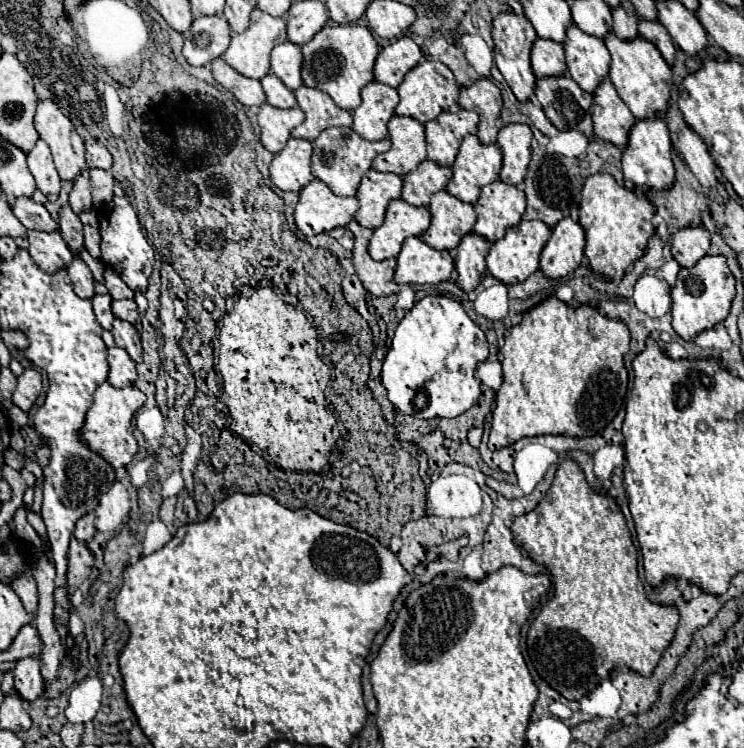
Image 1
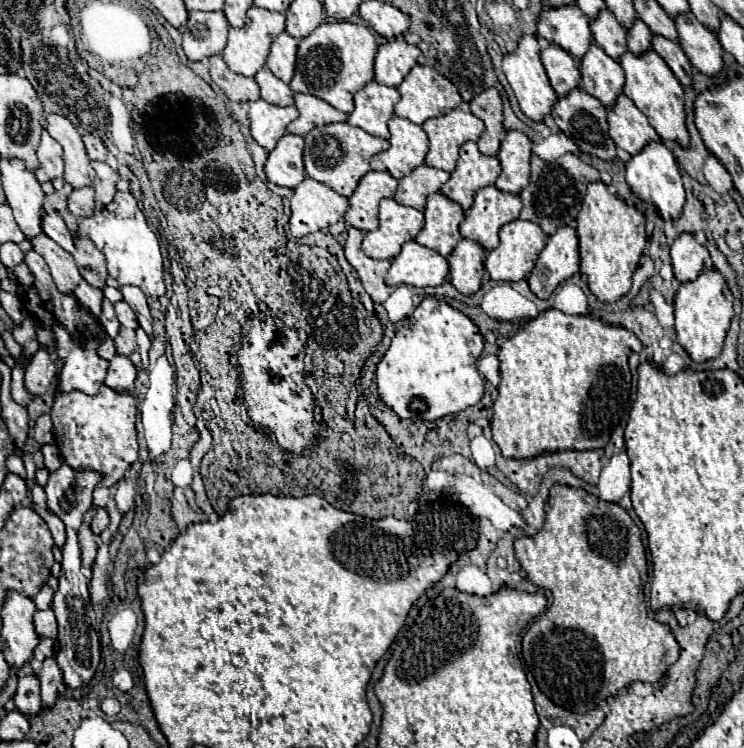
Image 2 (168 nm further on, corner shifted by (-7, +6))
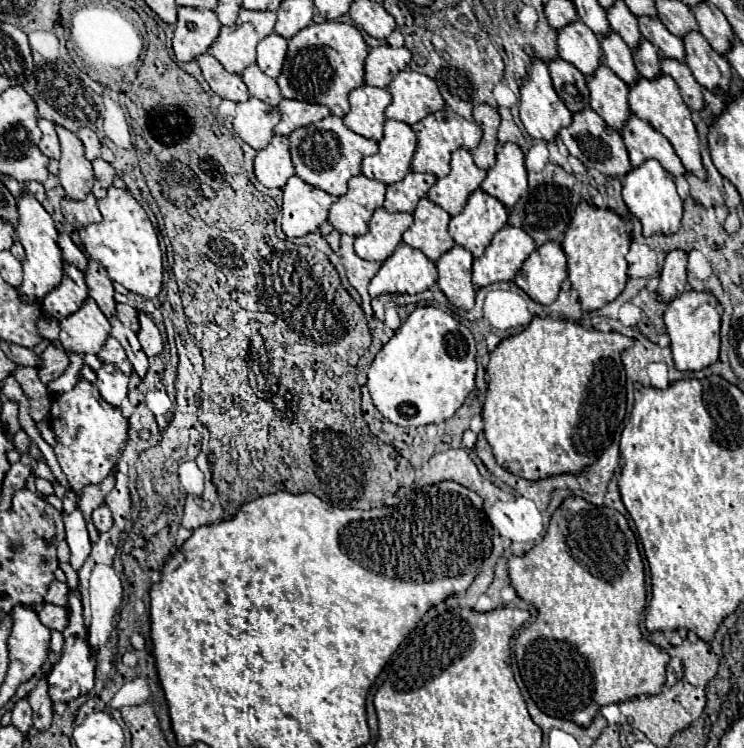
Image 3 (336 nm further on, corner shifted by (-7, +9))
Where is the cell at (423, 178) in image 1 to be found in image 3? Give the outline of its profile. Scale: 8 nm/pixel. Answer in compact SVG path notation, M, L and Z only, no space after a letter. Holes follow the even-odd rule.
M408 173L402 181L388 185L384 209L390 213L412 213L416 203L426 197L428 189L434 185L436 177L428 173Z

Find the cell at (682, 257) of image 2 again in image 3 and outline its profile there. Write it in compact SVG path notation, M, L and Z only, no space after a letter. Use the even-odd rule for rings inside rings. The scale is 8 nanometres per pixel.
M684 251L668 253L656 289L658 301L670 303L672 299L676 299L676 295L682 295L686 291L686 279L688 279L686 263L688 263L688 255Z

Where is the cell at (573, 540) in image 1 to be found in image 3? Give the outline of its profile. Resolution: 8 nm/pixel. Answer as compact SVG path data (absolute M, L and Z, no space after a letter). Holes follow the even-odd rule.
M568 497L552 515L550 525L546 529L544 539L526 555L522 557L510 557L508 561L510 567L510 585L514 587L516 595L520 599L524 599L526 603L532 603L538 611L538 617L534 623L530 623L516 639L514 645L514 653L516 653L516 663L522 675L522 681L532 697L532 701L538 705L538 709L550 717L558 717L558 719L568 719L580 727L588 727L594 719L594 715L600 711L600 707L608 705L608 703L622 703L626 699L638 697L638 695L658 695L664 681L666 681L666 665L670 661L670 657L660 651L654 645L648 645L648 641L642 639L640 633L640 615L644 613L646 607L646 585L644 585L644 565L642 565L642 557L638 553L638 545L636 545L636 537L628 527L628 521L622 513L618 513L616 509L608 509L608 507L594 507L588 501L584 501L582 497Z

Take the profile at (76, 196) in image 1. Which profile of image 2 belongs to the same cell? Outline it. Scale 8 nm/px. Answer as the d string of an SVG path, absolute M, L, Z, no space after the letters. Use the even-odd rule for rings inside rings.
M82 186L80 190L74 190L68 198L68 210L76 218L88 218L92 216L94 210L94 188L92 186Z

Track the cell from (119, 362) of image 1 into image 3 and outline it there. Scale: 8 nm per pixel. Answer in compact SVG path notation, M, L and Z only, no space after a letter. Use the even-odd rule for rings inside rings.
M102 365L96 373L96 387L102 399L112 407L118 407L120 401L128 397L128 377L114 365Z

